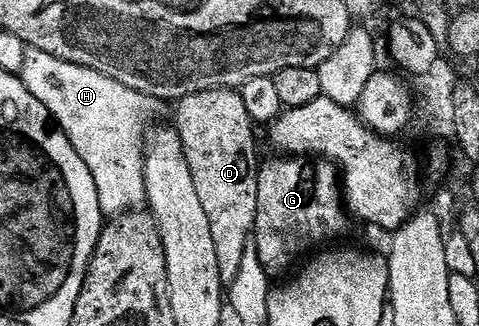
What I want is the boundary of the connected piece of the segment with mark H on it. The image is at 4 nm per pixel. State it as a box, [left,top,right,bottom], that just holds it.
[20,48,158,218]

